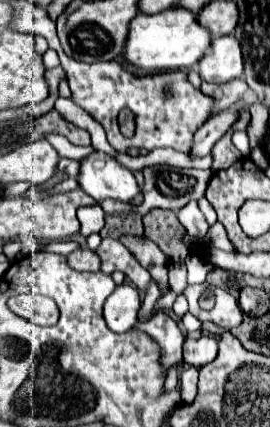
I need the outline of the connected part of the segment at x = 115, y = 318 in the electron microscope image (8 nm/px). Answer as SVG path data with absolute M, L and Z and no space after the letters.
M120 285L104 303L106 325L114 333L126 333L138 321L140 297L138 291L130 285Z

